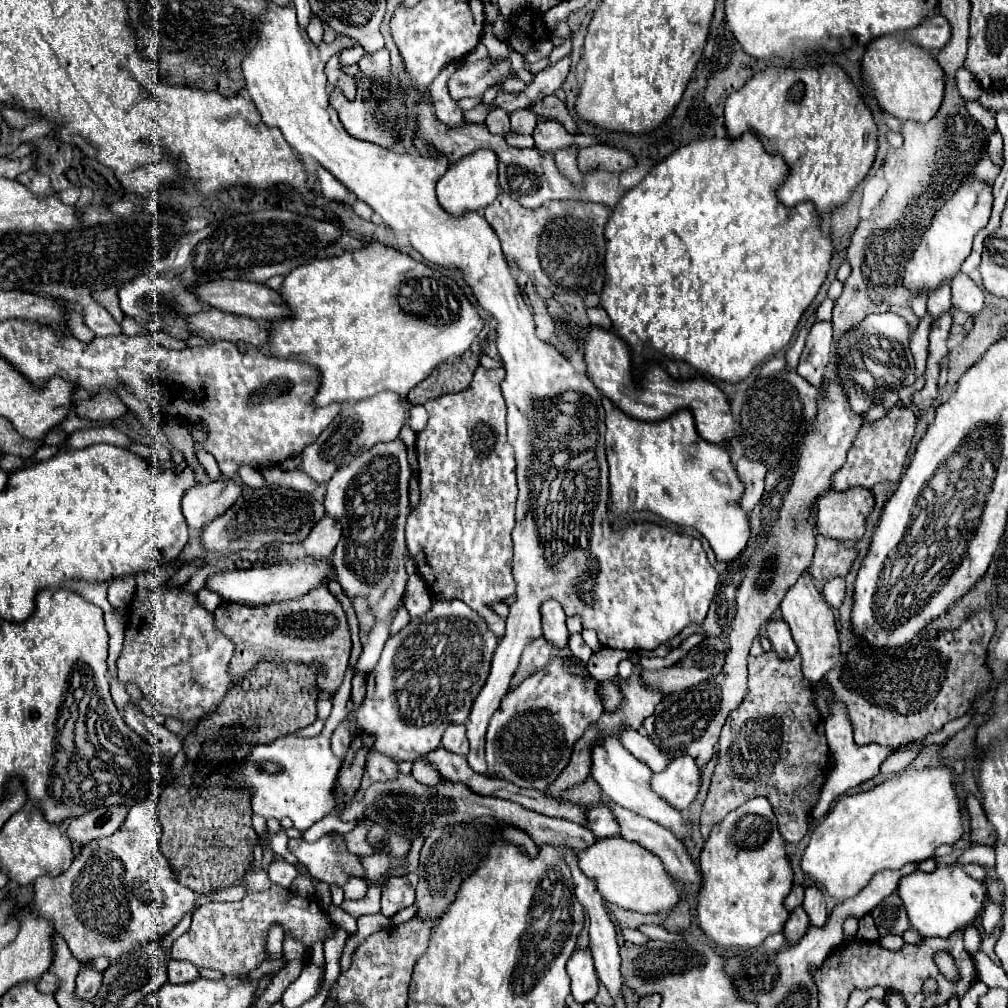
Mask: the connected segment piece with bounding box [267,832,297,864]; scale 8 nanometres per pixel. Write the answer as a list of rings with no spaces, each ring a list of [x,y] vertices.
[[[267,832],[267,838],[271,838],[269,842],[273,842],[273,852],[275,852],[275,854],[281,854],[287,862],[297,864],[297,860],[295,860],[291,854],[287,854],[287,842],[289,842],[289,838],[287,838],[285,832],[279,832],[279,834]]]

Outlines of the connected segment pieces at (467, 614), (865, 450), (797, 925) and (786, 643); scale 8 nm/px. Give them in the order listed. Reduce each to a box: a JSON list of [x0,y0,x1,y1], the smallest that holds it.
[[355,600,497,762],[832,408,917,491],[783,908,809,946],[765,618,797,658]]

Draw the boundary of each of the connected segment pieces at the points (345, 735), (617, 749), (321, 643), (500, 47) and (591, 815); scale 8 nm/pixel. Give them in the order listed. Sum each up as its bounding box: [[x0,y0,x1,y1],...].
[[331,720,351,760],[591,736,691,838],[213,586,351,698],[481,24,511,62],[585,806,619,838]]

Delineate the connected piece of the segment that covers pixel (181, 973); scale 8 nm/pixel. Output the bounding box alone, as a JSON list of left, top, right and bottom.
[167,960,199,984]

